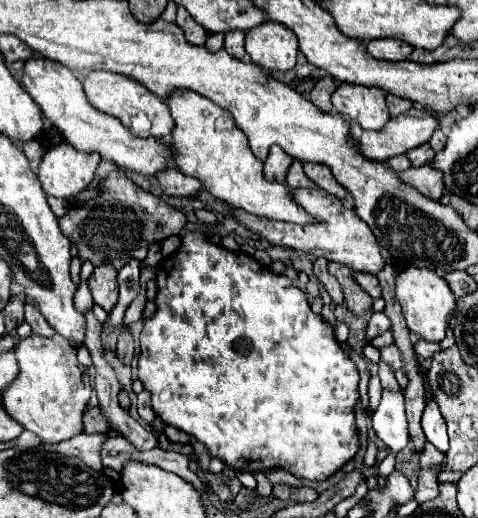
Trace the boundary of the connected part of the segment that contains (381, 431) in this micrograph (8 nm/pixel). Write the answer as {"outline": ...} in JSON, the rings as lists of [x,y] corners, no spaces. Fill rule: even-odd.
{"outline":[[[382,393],[382,401],[378,409],[372,413],[372,427],[376,435],[390,447],[391,456],[387,456],[378,464],[378,476],[370,475],[370,489],[378,483],[379,475],[389,475],[395,468],[396,453],[406,447],[408,441],[408,423],[404,415],[404,393]]]}

